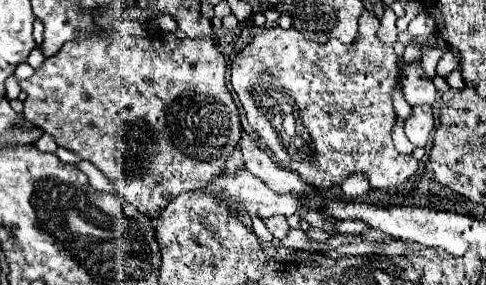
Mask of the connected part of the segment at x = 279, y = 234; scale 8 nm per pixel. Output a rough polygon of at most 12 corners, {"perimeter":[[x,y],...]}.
{"perimeter":[[274,215],[262,219],[276,239],[288,233],[286,217]]}

